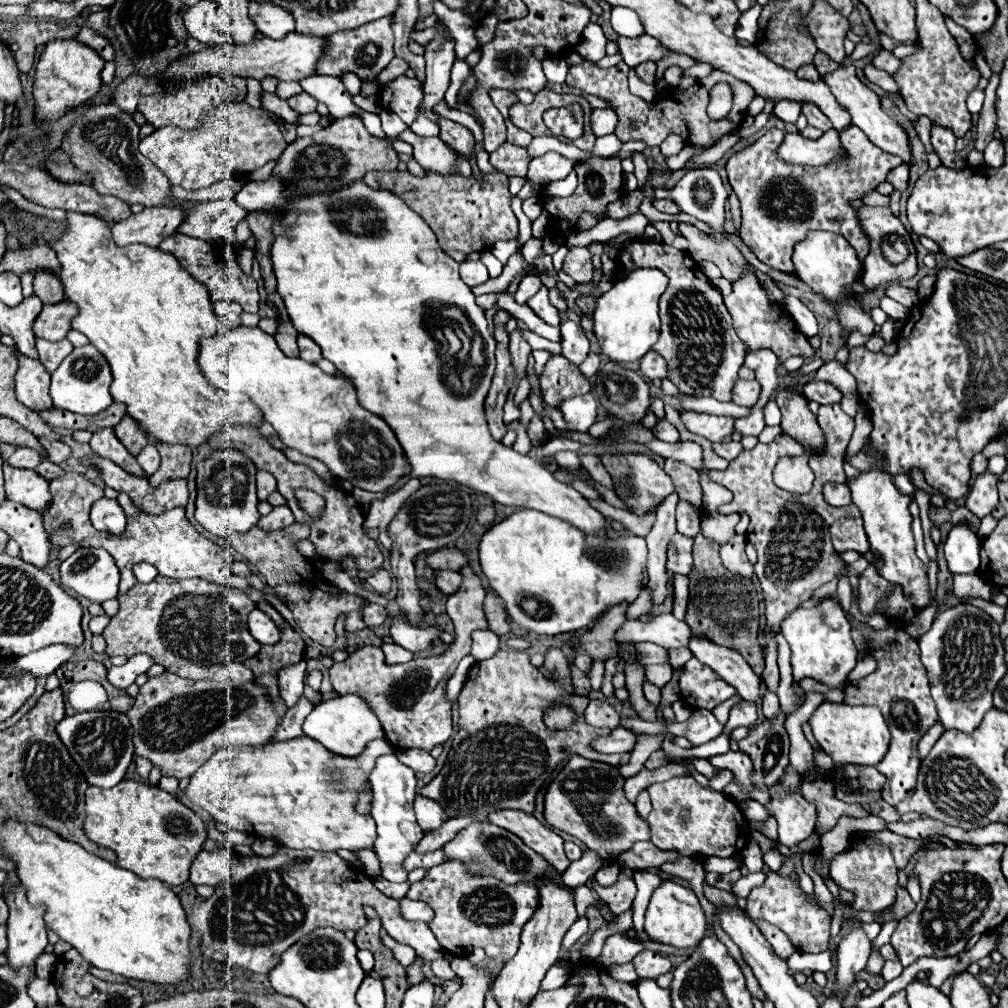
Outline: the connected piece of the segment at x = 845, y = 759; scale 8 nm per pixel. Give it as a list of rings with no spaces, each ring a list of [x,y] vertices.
[[[821,704],[809,720],[815,740],[819,746],[835,760],[837,766],[843,764],[865,764],[875,766],[883,760],[889,750],[889,726],[877,706],[849,706],[849,704]]]

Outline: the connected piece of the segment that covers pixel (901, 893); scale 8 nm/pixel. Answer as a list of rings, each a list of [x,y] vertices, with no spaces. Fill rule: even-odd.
[[[897,890],[897,900],[893,902],[893,906],[891,906],[891,912],[887,912],[887,914],[883,914],[877,922],[879,924],[883,924],[885,920],[891,920],[893,916],[907,916],[909,912],[913,912],[913,906],[915,906],[915,902],[911,900],[911,896],[907,894],[907,890]]]

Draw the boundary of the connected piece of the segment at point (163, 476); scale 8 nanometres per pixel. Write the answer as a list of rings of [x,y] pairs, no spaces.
[[[157,444],[157,450],[161,454],[161,466],[153,476],[149,476],[149,484],[153,488],[169,480],[177,480],[177,478],[185,480],[189,476],[189,470],[191,470],[189,448],[185,448],[183,444]]]

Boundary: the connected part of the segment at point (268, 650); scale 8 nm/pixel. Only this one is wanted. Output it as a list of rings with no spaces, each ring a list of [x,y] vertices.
[[[283,622],[281,628],[281,642],[275,646],[265,646],[261,652],[257,652],[253,658],[245,660],[243,664],[253,670],[255,682],[267,688],[267,694],[273,702],[279,700],[279,690],[277,690],[277,670],[283,666],[299,664],[305,654],[305,642],[301,636],[287,624]]]

